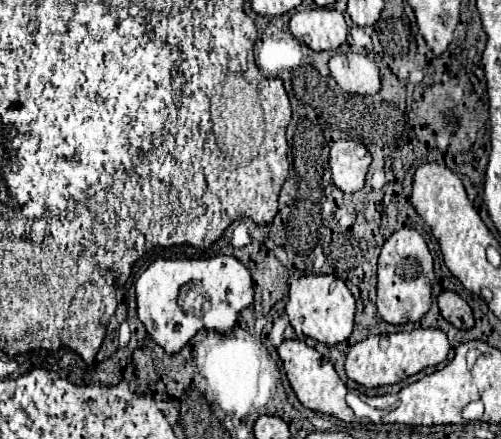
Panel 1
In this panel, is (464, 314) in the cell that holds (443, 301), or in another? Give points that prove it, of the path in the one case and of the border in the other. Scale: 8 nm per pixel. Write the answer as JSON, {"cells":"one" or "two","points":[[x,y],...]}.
{"cells":"one","points":[[453,308]]}

